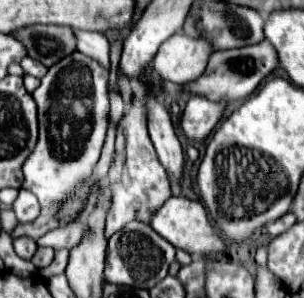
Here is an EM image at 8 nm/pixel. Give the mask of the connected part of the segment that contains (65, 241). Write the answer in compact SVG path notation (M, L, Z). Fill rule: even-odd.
M68 219L64 225L60 225L58 229L54 231L48 231L46 235L42 235L36 243L38 245L48 245L48 247L54 247L54 249L60 249L60 247L68 247L72 249L76 243L80 243L82 235L84 235L84 223L76 223L72 219Z

